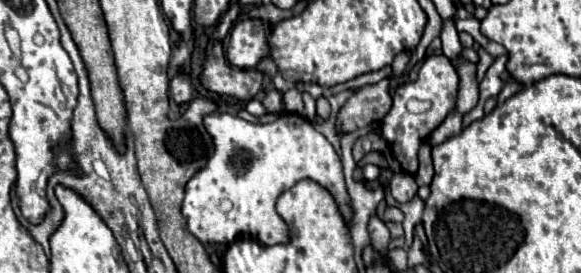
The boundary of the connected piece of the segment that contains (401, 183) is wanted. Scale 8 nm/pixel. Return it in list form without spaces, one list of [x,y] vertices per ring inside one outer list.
[[[395,173],[389,187],[391,187],[391,195],[399,203],[405,203],[405,201],[409,201],[409,199],[413,199],[417,195],[417,183],[409,173]]]

